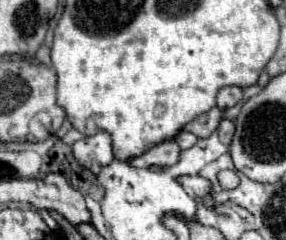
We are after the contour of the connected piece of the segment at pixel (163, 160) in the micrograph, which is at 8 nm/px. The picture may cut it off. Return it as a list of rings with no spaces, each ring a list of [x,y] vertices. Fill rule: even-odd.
[[[164,140],[152,148],[148,148],[144,154],[126,160],[130,166],[140,166],[140,168],[148,168],[148,166],[172,166],[178,162],[180,156],[180,148],[174,140]]]

